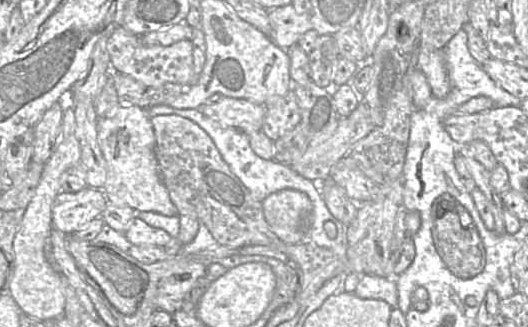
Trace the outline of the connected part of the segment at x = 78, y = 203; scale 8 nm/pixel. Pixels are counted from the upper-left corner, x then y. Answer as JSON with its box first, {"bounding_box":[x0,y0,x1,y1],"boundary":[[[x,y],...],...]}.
{"bounding_box":[52,186,107,235],"boundary":[[[86,186],[76,193],[61,192],[52,206],[53,227],[65,235],[73,235],[101,217],[106,207],[107,199],[100,189]]]}

